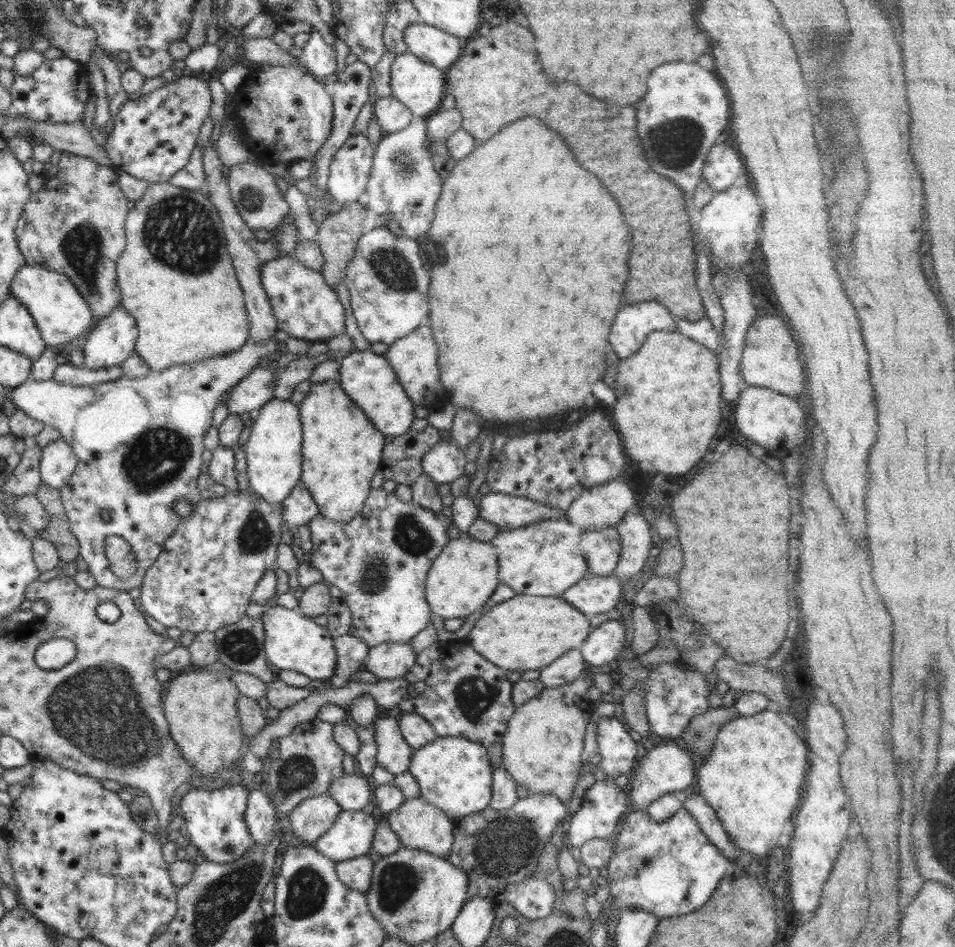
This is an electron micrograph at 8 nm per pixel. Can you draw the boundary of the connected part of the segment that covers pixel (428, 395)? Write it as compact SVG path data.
M425 323L418 326L412 333L394 341L384 354L408 398L414 405L423 406L428 411L441 409L450 403L449 394L442 386L439 377L438 350L437 342L433 337L433 330L428 323Z

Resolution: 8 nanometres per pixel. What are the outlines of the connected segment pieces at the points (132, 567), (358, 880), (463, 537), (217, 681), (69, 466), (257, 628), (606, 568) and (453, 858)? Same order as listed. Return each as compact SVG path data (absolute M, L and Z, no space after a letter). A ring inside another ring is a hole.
M112 536L105 541L105 555L110 570L118 578L130 578L137 569L137 558L131 546L121 537Z
M366 855L335 863L340 882L352 890L366 892L371 883L374 861Z
M468 532L460 533L456 540L451 540L442 548L440 554L433 560L433 565L427 572L426 579L426 601L430 605L435 616L443 620L450 618L466 618L475 611L486 605L490 596L501 582L498 578L498 557L497 550L491 542L482 542L472 539Z
M190 671L184 675L175 674L167 683L168 692L163 702L163 713L169 724L170 735L178 745L182 756L201 774L201 779L210 778L215 772L230 768L241 759L246 737L242 733L237 711L237 698L240 694L231 677L224 671Z
M62 438L46 445L41 452L39 472L42 483L59 490L67 485L68 480L76 471L78 462L76 455Z
M244 615L238 622L215 630L214 642L218 650L218 662L269 683L275 676L266 661L265 634L260 622L261 616L253 618Z
M616 527L604 530L582 530L581 531L581 551L589 565L589 572L596 576L608 576L613 574L617 562L620 558L621 538Z
M530 793L508 810L488 807L454 819L453 847L446 857L469 878L468 898L481 896L495 904L510 902L514 905L514 914L521 919L546 918L561 899L548 881L533 874L554 830L566 824L568 816L564 803L553 794Z

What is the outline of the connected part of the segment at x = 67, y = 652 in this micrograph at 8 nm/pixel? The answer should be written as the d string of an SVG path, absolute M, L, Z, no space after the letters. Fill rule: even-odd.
M54 638L43 642L35 650L33 660L41 670L60 670L76 656L74 642L66 638Z

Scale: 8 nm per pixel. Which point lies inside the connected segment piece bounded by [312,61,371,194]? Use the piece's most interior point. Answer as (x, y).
(349, 93)

